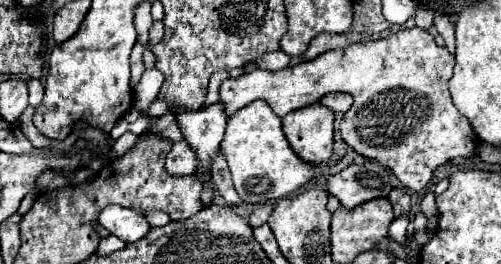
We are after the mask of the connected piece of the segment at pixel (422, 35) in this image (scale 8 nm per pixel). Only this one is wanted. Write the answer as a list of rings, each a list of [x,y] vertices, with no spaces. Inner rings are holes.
[[[405,28],[381,40],[359,42],[347,46],[345,50],[341,48],[325,52],[313,60],[293,64],[281,72],[269,72],[257,68],[237,78],[227,78],[219,86],[219,102],[223,104],[225,114],[231,116],[253,100],[265,100],[273,108],[273,112],[283,118],[293,110],[315,104],[317,94],[347,92],[355,98],[355,102],[351,110],[343,114],[339,126],[345,144],[351,146],[355,152],[387,166],[403,182],[405,188],[421,192],[429,184],[433,170],[437,170],[441,164],[451,162],[453,158],[467,158],[477,148],[477,136],[473,134],[469,120],[451,102],[449,86],[445,82],[445,70],[453,70],[453,64],[455,58],[447,52],[447,48],[437,46],[435,38],[429,32],[421,28],[411,28],[411,30]]]

